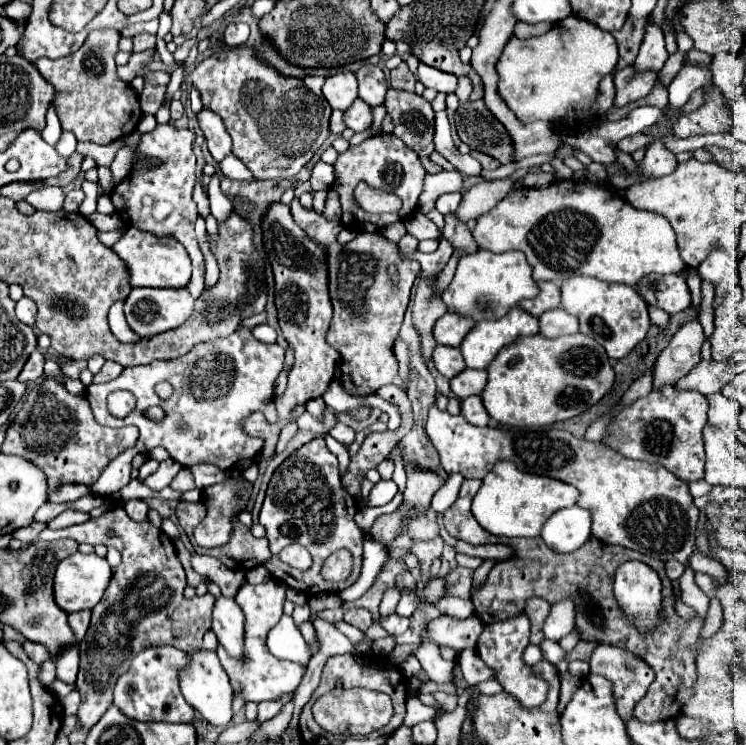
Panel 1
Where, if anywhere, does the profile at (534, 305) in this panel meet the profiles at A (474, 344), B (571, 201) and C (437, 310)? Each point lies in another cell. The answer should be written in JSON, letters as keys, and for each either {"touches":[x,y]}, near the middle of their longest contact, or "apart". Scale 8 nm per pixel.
{"A":{"touches":[527,311]},"B":{"touches":[549,280]},"C":"apart"}

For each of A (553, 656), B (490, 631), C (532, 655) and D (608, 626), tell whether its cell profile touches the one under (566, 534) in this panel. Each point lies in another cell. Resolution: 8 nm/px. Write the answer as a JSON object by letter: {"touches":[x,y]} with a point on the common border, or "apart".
{"A":"apart","B":"apart","C":"apart","D":{"touches":[560,552]}}

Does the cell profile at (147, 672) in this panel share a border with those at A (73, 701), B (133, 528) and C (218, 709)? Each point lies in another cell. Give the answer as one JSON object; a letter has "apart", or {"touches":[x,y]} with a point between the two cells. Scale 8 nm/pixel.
{"A":"apart","B":{"touches":[138,654]},"C":{"touches":[180,688]}}

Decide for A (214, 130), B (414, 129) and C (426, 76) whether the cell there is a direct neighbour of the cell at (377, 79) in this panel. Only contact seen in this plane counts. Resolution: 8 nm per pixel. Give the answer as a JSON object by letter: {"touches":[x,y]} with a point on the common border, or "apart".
{"A":"apart","B":{"touches":[385,95]},"C":"apart"}

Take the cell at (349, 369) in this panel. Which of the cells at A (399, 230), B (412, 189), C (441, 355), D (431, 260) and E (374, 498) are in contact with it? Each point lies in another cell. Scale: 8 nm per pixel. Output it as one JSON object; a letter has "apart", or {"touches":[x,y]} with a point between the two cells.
{"A":{"touches":[388,239]},"B":{"touches":[369,231]},"C":"apart","D":{"touches":[411,260]},"E":"apart"}

